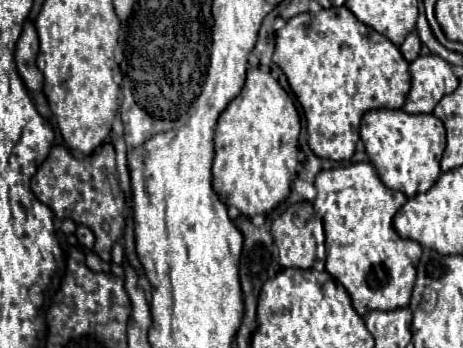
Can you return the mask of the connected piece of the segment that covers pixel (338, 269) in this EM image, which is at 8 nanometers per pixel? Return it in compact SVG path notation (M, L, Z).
M350 163L332 169L322 170L315 179L317 199L313 201L314 217L320 219L325 231L327 247L327 273L337 279L351 295L355 311L365 317L373 309L391 311L397 307L407 307L411 289L415 283L415 265L421 257L421 245L415 241L405 241L397 235L393 227L393 215L405 205L407 197L401 191L387 189L377 177L371 163Z

